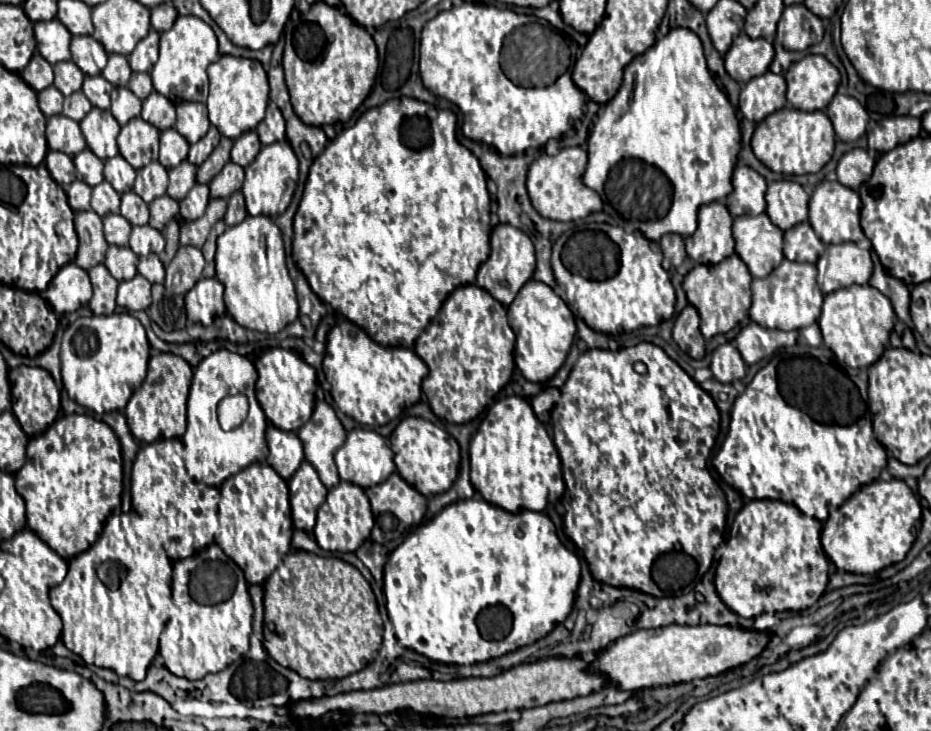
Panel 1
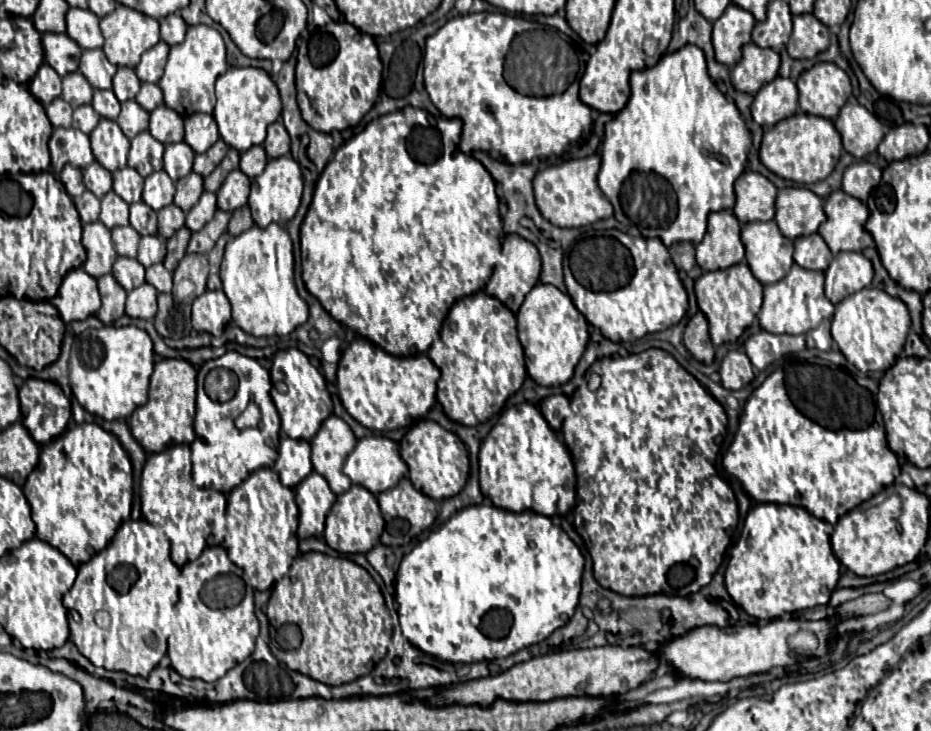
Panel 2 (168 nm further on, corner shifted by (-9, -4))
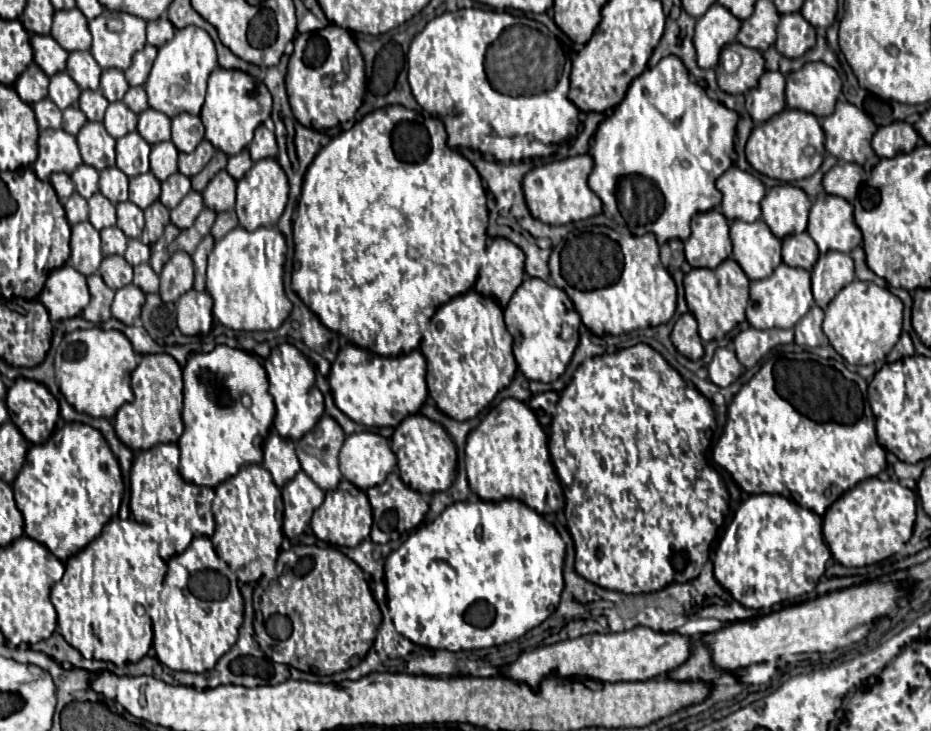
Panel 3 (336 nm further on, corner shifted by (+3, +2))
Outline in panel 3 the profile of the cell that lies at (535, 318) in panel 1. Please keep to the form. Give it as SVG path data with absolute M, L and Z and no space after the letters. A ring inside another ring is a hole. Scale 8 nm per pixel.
M526 278L514 292L514 298L510 298L510 302L504 310L504 321L505 325L517 334L517 345L513 348L513 353L518 362L518 368L522 370L522 374L528 380L554 382L564 374L564 370L576 350L578 334L574 334L574 338L570 338L566 342L558 336L560 326L564 322L574 328L580 326L580 318L574 312L574 306L564 290L544 282L540 278Z

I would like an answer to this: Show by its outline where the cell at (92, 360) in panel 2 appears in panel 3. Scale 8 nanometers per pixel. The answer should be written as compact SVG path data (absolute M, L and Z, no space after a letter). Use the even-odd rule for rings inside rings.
M102 328L76 330L66 334L54 358L56 382L68 404L74 406L78 412L108 420L114 418L116 410L122 404L134 398L130 388L130 374L134 372L136 364L138 354L130 346L130 340L120 330Z

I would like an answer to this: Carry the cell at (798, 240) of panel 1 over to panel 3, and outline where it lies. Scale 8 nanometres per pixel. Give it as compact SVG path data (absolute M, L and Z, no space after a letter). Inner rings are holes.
M808 232L794 234L794 236L782 240L782 262L784 264L812 270L816 258L818 258L818 246L810 238Z

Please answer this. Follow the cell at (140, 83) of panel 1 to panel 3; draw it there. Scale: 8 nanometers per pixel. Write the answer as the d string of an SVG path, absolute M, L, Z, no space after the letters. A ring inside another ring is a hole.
M136 86L136 88L130 88L122 100L132 112L140 114L148 108L148 98L146 98L146 90L142 86Z

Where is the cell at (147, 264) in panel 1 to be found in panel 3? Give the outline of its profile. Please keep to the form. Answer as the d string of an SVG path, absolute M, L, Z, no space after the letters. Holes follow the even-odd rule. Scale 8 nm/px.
M150 264L134 266L134 286L138 286L144 294L158 292L158 276L150 268Z

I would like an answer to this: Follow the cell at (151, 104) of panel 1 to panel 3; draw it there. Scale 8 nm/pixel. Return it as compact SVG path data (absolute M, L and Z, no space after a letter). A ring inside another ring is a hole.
M144 110L138 114L138 134L148 144L158 144L170 140L170 118L158 110Z

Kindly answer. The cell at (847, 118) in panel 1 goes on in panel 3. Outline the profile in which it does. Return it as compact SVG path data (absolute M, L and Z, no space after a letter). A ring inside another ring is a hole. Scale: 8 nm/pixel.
M838 102L834 114L830 114L830 116L826 116L822 120L822 130L826 134L826 150L834 158L838 158L838 160L854 162L854 164L864 164L868 154L872 152L870 138L876 132L876 124L860 108L856 108L850 102Z

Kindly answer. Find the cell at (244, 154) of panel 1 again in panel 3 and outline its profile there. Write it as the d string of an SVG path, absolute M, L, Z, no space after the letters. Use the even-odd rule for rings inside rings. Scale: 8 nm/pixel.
M242 150L240 154L236 154L236 156L230 156L228 158L228 166L226 166L226 172L234 178L234 180L240 180L240 178L244 178L246 174L248 174L248 170L252 168L252 158L250 158L250 154L246 152L246 150Z

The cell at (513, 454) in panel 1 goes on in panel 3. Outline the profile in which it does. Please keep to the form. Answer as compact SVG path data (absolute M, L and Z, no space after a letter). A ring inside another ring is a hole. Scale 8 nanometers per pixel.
M506 398L488 412L465 446L465 464L470 490L484 502L516 498L538 514L562 509L565 498L548 454L548 439L534 412L514 398Z

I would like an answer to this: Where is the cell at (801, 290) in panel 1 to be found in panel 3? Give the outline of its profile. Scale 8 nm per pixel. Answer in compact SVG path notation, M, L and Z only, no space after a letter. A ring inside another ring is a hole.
M780 264L768 278L750 282L750 302L746 306L748 322L758 330L792 328L814 304L811 290L811 273L802 268Z

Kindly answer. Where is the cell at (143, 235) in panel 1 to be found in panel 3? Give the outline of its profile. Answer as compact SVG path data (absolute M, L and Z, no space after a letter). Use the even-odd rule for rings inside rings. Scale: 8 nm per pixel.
M136 238L136 240L128 240L128 250L126 250L124 258L126 258L126 262L128 262L130 266L144 264L144 262L148 262L148 258L150 258L150 248L148 248L146 244L142 244L138 238Z

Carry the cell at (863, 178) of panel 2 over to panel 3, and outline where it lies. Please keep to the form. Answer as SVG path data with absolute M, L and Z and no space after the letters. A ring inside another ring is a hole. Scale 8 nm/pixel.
M838 162L824 174L822 186L824 186L826 194L840 196L840 198L852 202L864 180L866 180L866 174L864 174L862 166L850 164L850 162Z

